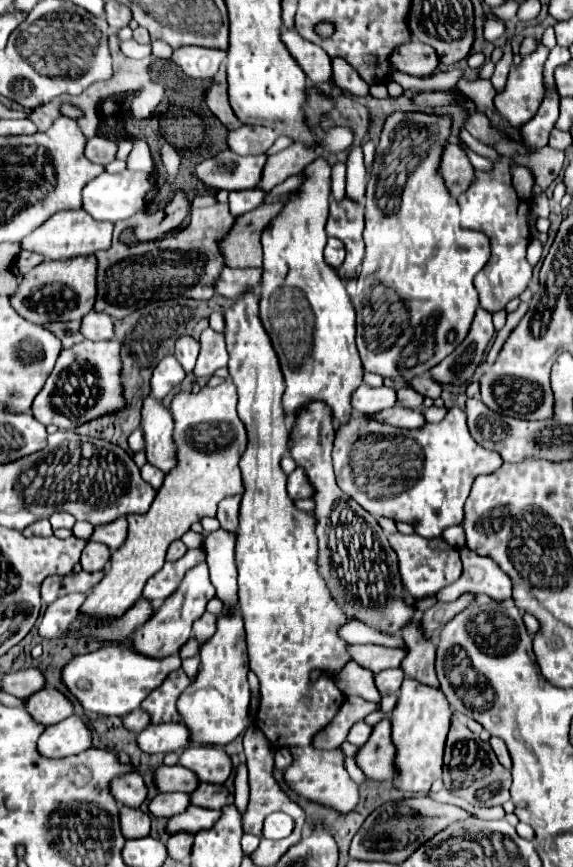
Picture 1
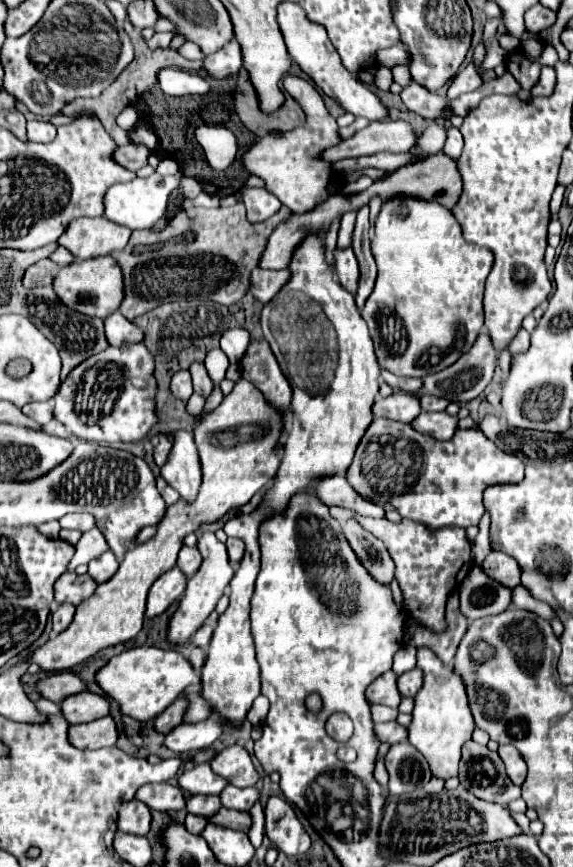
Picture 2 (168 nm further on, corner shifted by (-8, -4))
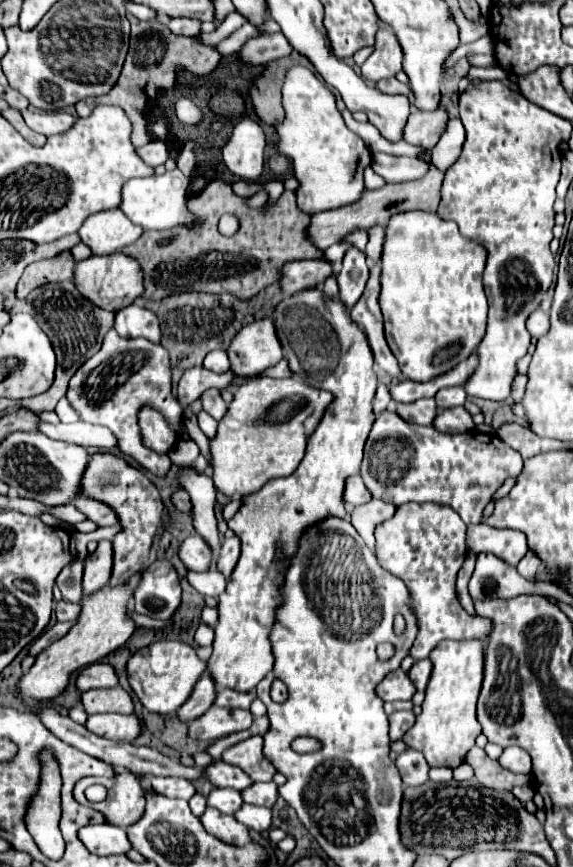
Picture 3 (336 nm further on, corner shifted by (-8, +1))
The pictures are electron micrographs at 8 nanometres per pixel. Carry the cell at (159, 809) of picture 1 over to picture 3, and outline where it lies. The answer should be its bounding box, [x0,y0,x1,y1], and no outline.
[207,789,243,815]

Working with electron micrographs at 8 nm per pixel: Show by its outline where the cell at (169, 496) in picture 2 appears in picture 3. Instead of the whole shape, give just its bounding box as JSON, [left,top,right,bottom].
[173,489,191,513]

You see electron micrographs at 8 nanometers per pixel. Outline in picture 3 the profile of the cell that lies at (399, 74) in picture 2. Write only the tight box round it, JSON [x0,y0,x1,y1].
[361,21,403,83]

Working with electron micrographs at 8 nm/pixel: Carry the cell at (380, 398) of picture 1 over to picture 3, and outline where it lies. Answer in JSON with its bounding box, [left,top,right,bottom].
[393,399,437,425]

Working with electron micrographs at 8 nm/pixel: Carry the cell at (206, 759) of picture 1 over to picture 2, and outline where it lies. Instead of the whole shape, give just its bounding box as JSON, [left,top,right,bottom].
[209,746,259,788]

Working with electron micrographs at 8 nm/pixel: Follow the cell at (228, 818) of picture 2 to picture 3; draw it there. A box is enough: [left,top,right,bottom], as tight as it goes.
[235,805,273,831]

